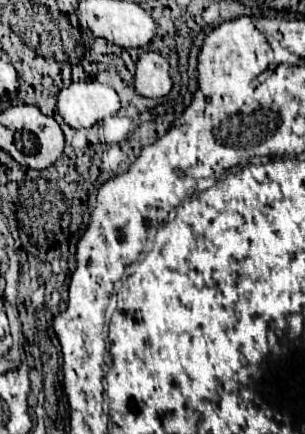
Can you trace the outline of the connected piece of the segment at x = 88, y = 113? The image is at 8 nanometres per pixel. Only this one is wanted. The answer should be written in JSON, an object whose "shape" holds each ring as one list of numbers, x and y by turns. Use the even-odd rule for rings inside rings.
{"shape":[[95,80,73,82,57,94,57,112,71,128,91,128,119,110,119,96,113,88]]}

